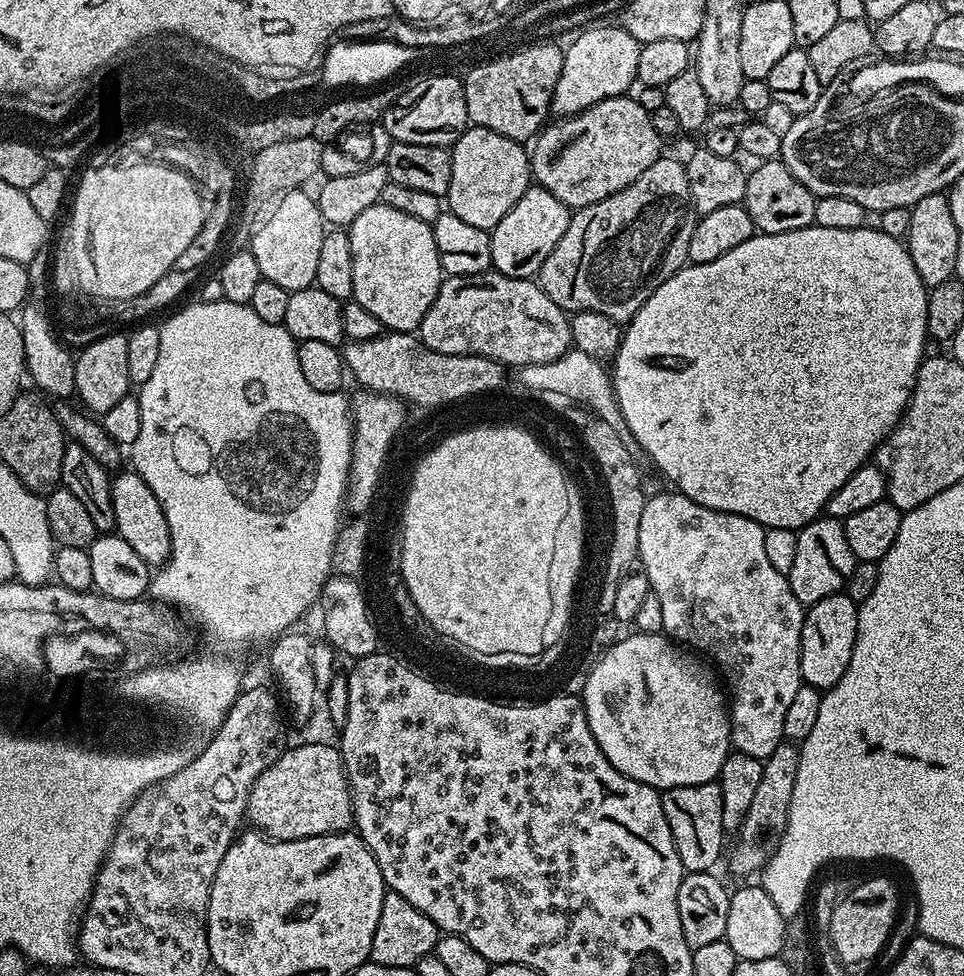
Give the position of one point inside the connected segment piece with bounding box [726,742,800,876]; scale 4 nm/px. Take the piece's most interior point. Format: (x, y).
(759, 834)

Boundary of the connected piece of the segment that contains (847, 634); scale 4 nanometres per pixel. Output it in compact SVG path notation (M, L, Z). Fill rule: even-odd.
M837 594L814 602L804 613L800 635L800 678L803 683L821 690L835 686L850 666L858 634L858 605L847 594Z

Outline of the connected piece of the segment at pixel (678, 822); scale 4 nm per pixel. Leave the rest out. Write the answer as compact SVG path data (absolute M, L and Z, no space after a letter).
M719 783L665 788L660 801L685 873L712 872L719 860L721 863L722 853L726 848L726 833L722 822L722 790Z

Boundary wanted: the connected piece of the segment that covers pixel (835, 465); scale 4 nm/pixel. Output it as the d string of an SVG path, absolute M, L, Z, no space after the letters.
M813 226L811 228L790 230L782 234L770 234L769 232L754 234L749 240L742 242L742 246L734 246L734 250L722 254L722 258L714 258L714 262L687 263L656 287L654 294L650 294L650 298L642 306L642 310L638 310L638 314L634 314L634 318L627 321L626 327L623 329L620 338L620 349L617 350L614 357L616 369L613 367L610 375L612 387L616 390L616 401L624 419L627 435L633 441L636 439L640 443L641 450L656 463L657 470L661 472L659 475L665 481L668 479L672 483L669 485L675 486L683 496L689 496L694 502L714 510L722 510L730 514L742 514L746 518L758 522L766 530L770 528L790 528L793 530L805 528L809 522L816 519L827 509L830 494L834 494L834 490L838 490L842 486L842 482L846 482L846 478L850 478L850 474L854 474L854 470L858 470L864 464L869 463L870 457L879 448L884 437L900 421L900 415L904 413L908 399L912 396L912 387L920 369L920 361L925 359L924 343L930 339L927 330L928 293L929 289L922 282L922 278L918 278L918 270L914 270L914 262L910 258L907 247L901 241L890 238L884 232L875 232L864 227L855 228L854 230L826 230L825 228Z

